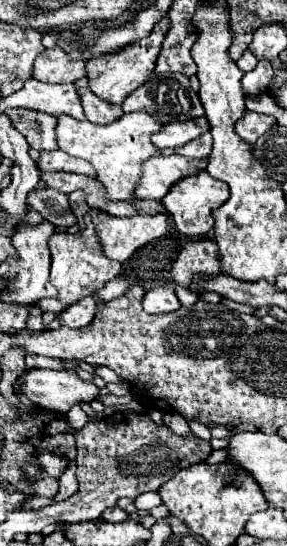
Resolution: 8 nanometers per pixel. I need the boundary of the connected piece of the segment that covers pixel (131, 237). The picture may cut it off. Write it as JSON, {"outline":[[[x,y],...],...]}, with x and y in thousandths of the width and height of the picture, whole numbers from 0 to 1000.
{"outline":[[[251,352],[237,359],[244,366],[244,381],[251,388],[265,392],[272,407],[300,407],[300,403],[321,403],[328,418],[334,418],[334,429],[362,451],[362,465],[390,476],[411,476],[411,480],[439,480],[481,454],[502,454],[516,451],[523,443],[537,440],[557,440],[571,436],[592,418],[585,418],[585,396],[578,392],[544,392],[544,396],[460,396],[460,399],[418,399],[418,396],[390,396],[390,392],[369,392],[369,388],[348,388],[348,385],[328,385],[300,374],[300,363],[293,363],[293,352]]]}

